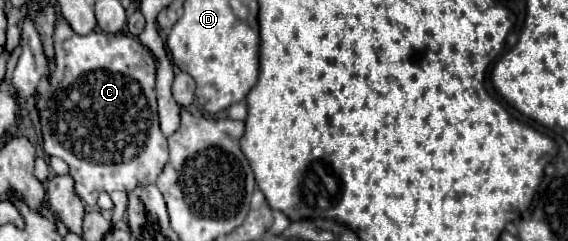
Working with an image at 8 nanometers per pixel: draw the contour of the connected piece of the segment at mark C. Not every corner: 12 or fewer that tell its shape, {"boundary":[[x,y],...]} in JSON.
{"boundary":[[54,32],[44,150],[74,192],[156,184],[156,60],[138,38]]}

